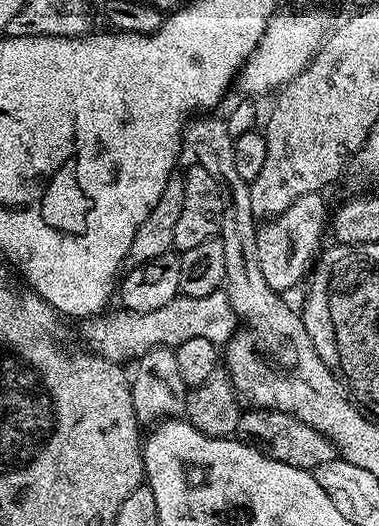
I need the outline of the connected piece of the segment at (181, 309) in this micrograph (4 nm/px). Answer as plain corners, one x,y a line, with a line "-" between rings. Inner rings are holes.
224,290
211,293
207,297
187,297
180,294
176,299
167,301
167,305
162,305
160,309
154,309
151,313
116,310
90,315
89,318
80,320
79,327
81,339
86,343
82,344
92,354
122,365
128,364
128,359
140,359
143,353
156,347
176,349
183,345
183,341
192,341
194,337
204,337
206,341
224,345
237,332
239,326
239,316
231,309

